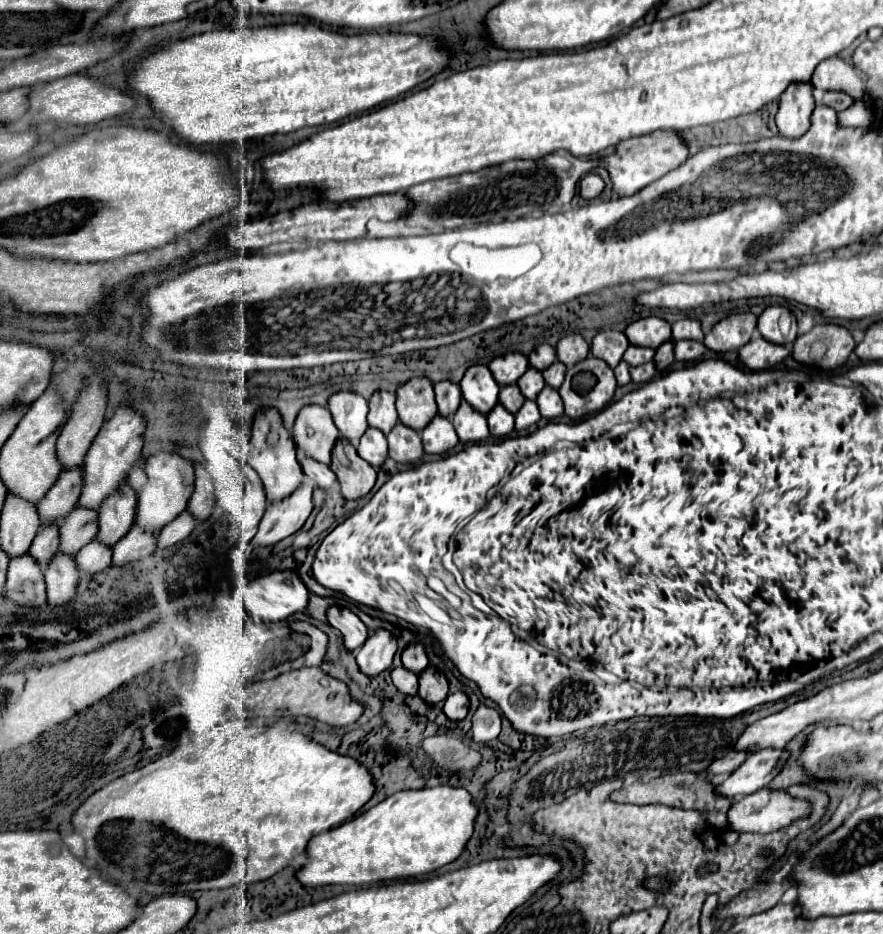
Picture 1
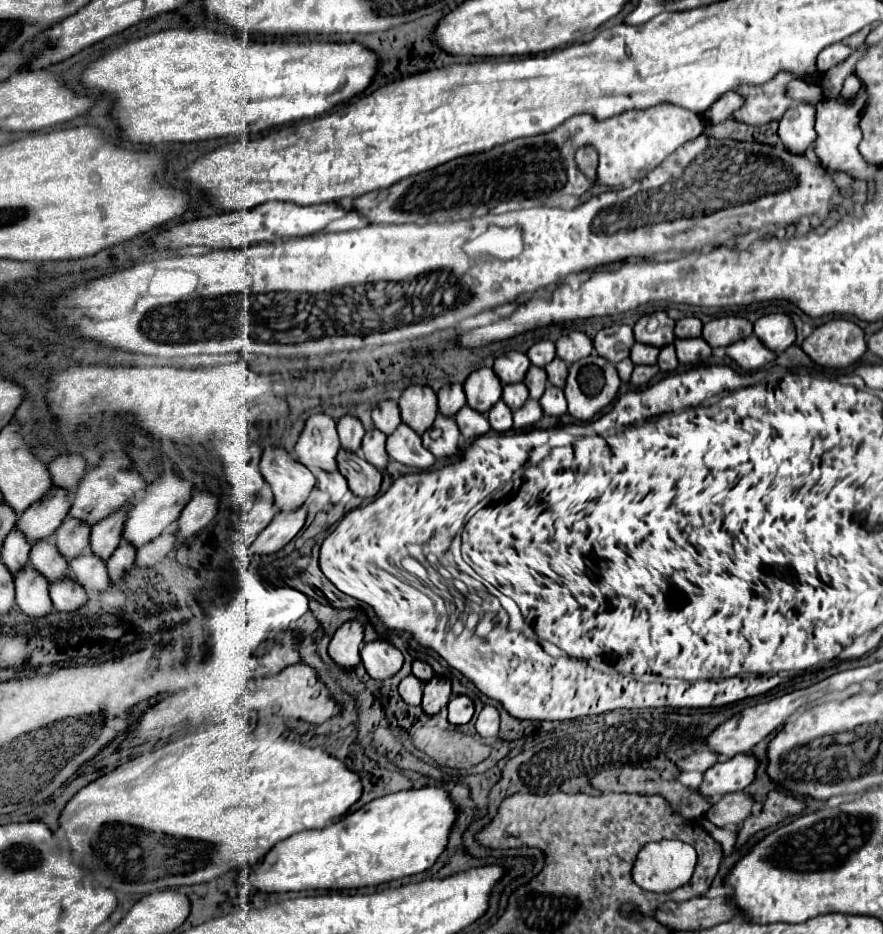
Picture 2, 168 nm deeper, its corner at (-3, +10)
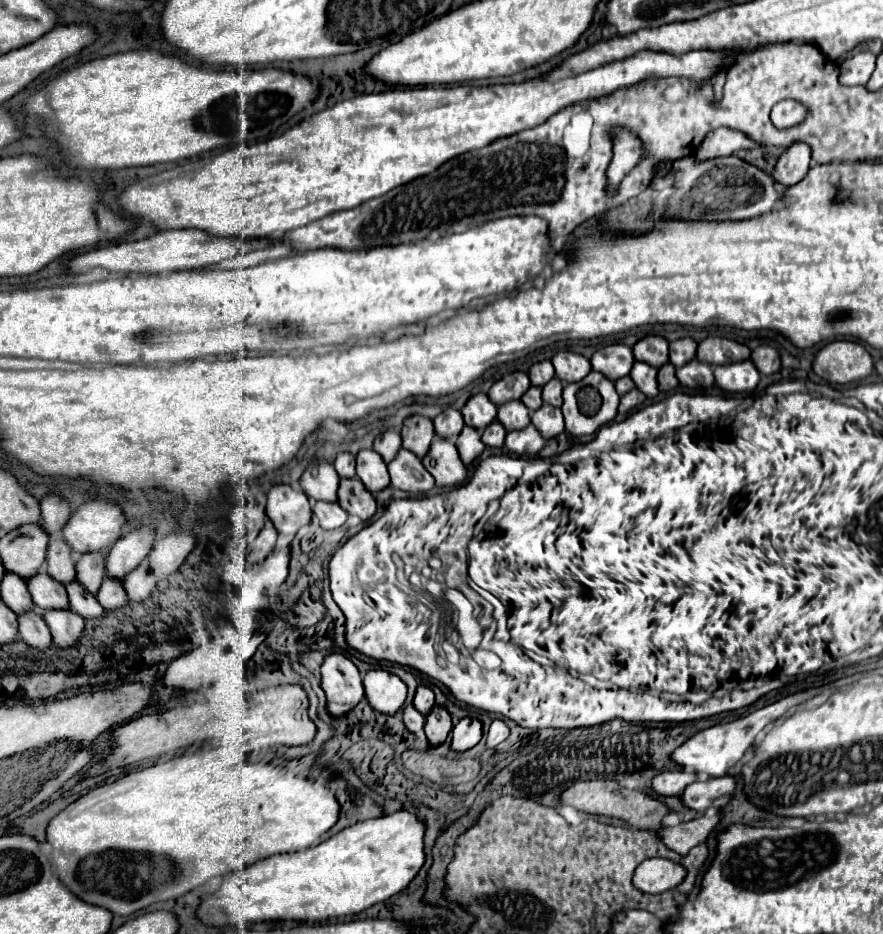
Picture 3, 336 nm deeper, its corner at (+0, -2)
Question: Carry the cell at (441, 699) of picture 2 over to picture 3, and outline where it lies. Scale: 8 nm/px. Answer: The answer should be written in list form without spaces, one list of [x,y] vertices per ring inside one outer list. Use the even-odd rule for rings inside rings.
[[[436,706],[428,716],[426,716],[426,736],[430,740],[430,746],[440,746],[446,742],[450,730],[452,730],[452,716],[446,712],[446,708]]]

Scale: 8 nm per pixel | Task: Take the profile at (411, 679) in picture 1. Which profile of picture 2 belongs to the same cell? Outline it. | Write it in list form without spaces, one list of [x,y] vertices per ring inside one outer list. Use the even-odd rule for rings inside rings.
[[[409,674],[407,678],[401,680],[401,684],[399,684],[399,694],[401,694],[401,698],[403,698],[407,704],[417,706],[417,704],[421,704],[421,686],[423,686],[423,682],[417,680],[413,674]]]

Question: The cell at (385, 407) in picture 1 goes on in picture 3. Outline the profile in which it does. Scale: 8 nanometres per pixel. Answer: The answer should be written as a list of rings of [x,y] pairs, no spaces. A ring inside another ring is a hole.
[[[384,432],[384,434],[380,434],[378,438],[376,438],[376,442],[374,442],[374,450],[382,456],[382,460],[388,464],[392,458],[396,458],[396,454],[398,454],[398,450],[402,448],[402,438],[400,438],[400,434],[396,434],[396,432]]]

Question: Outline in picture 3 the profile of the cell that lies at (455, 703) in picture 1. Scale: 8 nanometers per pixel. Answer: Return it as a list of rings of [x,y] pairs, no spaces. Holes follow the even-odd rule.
[[[462,718],[452,730],[452,750],[464,752],[482,740],[482,722],[476,718]]]

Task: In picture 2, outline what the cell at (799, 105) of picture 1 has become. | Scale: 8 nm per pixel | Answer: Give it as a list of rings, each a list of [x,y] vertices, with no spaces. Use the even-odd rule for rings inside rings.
[[[809,102],[793,104],[779,120],[779,138],[797,154],[805,152],[817,138],[815,132],[815,106]]]

